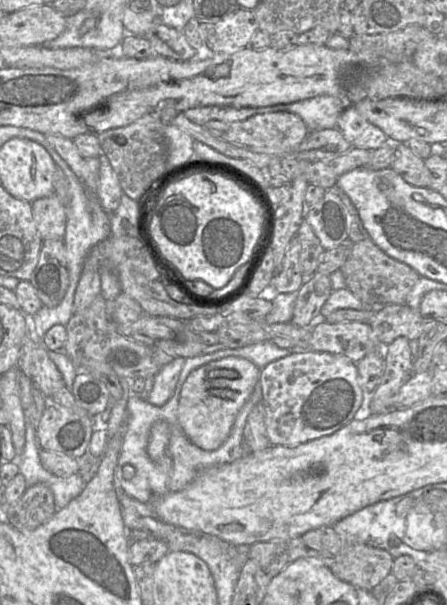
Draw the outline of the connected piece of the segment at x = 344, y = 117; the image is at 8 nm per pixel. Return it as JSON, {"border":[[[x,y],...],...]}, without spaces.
{"border":[[[347,106],[340,114],[337,128],[354,148],[374,151],[389,143],[387,135],[363,118],[353,106]]]}

